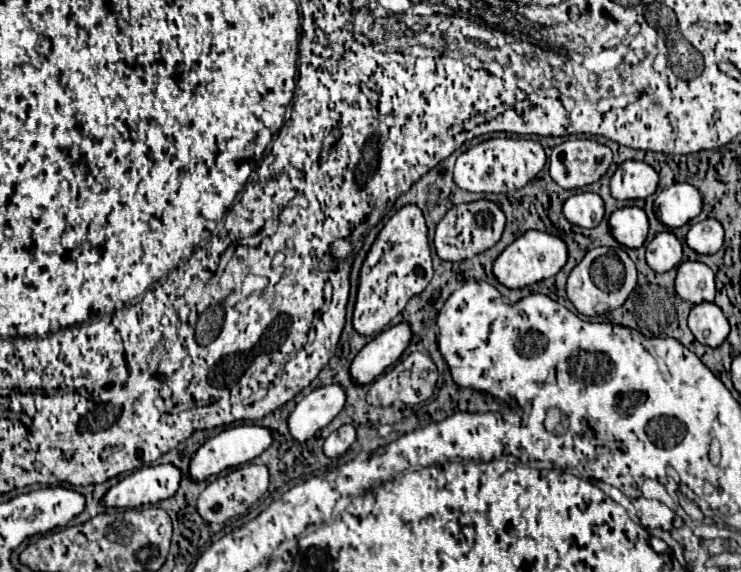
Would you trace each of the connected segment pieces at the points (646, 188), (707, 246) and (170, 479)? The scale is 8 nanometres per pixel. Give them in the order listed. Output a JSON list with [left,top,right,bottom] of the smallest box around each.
[[610,160,658,200],[686,218,724,254],[102,464,182,508]]

